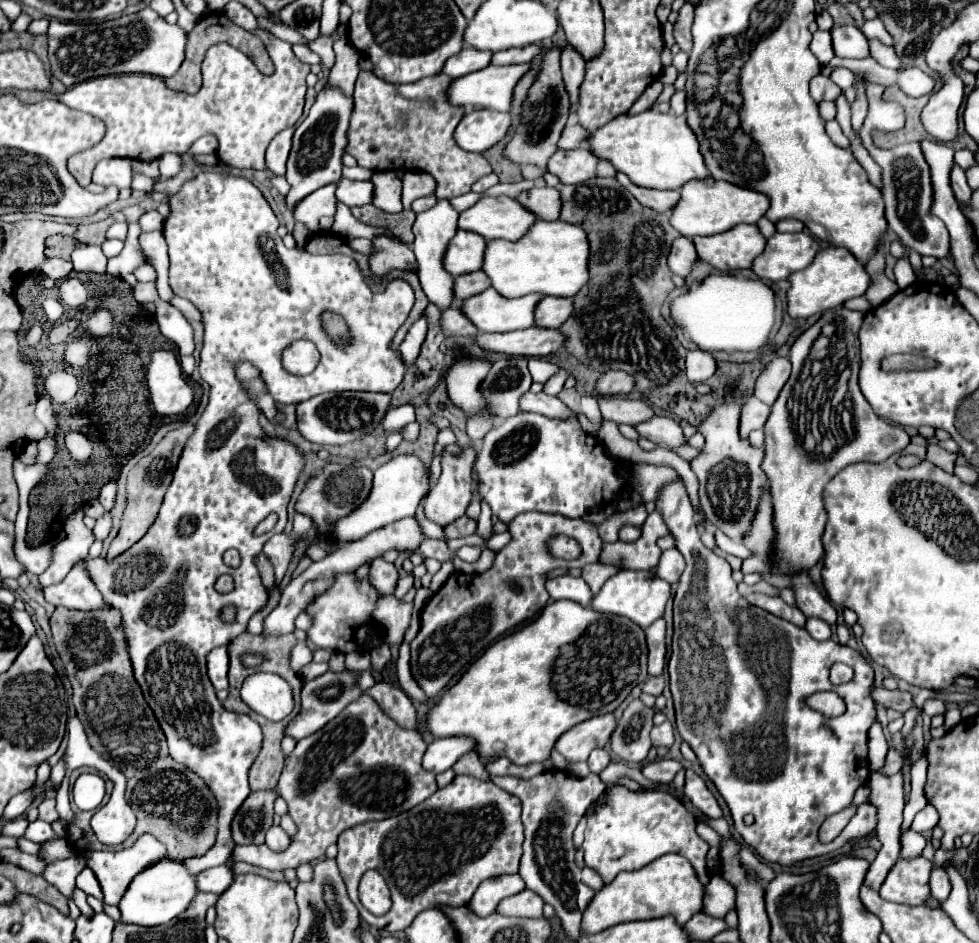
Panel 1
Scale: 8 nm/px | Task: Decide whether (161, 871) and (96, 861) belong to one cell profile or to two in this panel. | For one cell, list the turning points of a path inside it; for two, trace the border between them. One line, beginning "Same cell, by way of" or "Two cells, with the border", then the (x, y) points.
Two cells, with the border (118, 906), (136, 874), (139, 874), (157, 861), (169, 859)

